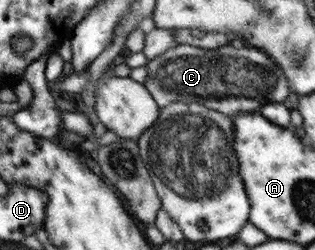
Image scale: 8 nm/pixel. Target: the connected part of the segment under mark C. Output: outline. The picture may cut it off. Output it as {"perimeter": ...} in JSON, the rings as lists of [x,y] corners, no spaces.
{"perimeter":[[[177,44],[156,58],[149,59],[145,65],[148,76],[143,84],[153,93],[154,100],[157,100],[162,108],[166,108],[171,102],[198,103],[205,105],[206,108],[214,108],[216,112],[226,112],[230,116],[236,116],[238,112],[256,113],[270,102],[282,103],[288,98],[291,92],[287,84],[288,79],[276,65],[275,60],[258,47],[248,48],[228,44],[222,48],[208,50],[188,44]]]}

